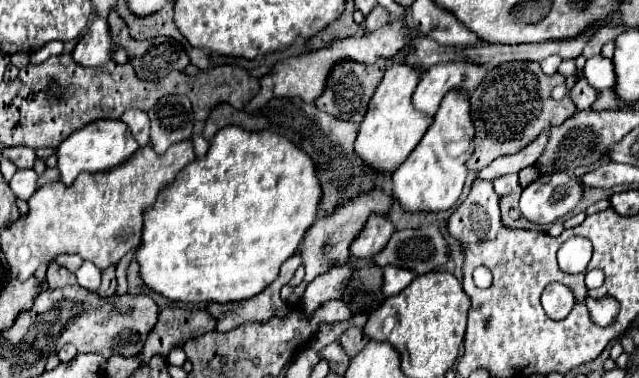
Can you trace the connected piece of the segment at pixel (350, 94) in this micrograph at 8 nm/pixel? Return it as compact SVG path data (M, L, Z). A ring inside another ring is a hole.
M348 61L348 63L338 65L338 69L330 75L326 93L318 99L316 107L342 119L342 121L360 123L368 111L368 103L370 103L382 75L384 75L384 69L386 69L386 61L376 61L374 65L358 65L356 61Z

